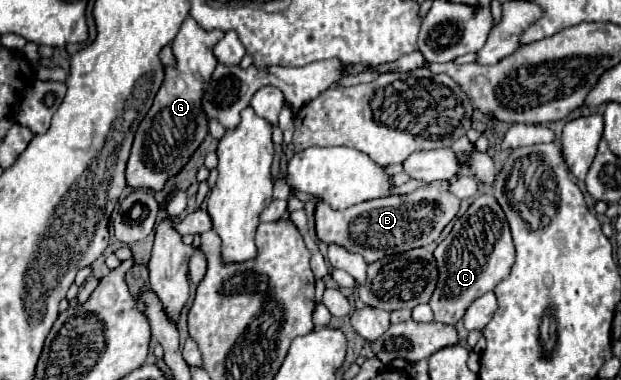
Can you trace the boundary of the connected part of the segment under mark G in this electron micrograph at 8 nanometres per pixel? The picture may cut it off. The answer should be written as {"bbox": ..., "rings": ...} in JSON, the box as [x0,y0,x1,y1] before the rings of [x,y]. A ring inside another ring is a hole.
{"bbox":[127,17,225,191],"rings":[[[187,17],[173,39],[173,55],[177,59],[175,69],[179,73],[167,73],[163,87],[157,91],[153,107],[141,121],[135,143],[131,149],[131,157],[127,163],[127,183],[131,187],[161,191],[163,183],[175,175],[187,159],[193,155],[193,151],[199,147],[199,143],[207,135],[207,117],[201,109],[201,97],[205,91],[205,83],[209,81],[213,67],[217,65],[217,59],[213,55],[213,47],[225,33],[205,31],[201,25],[195,23],[193,17]]]}

